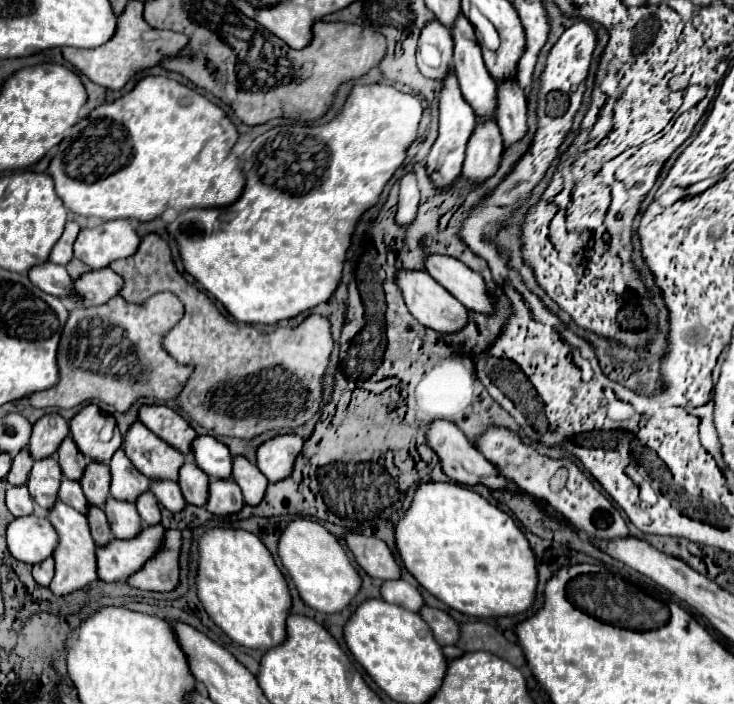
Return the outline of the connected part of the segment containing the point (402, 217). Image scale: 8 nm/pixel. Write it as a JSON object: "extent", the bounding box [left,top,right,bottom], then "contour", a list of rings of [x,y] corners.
{"extent":[396,170,420,226],"contour":[[[410,170],[400,182],[400,202],[396,212],[396,224],[400,226],[410,224],[410,220],[416,216],[418,204],[420,204],[420,188],[416,180],[416,172]]]}

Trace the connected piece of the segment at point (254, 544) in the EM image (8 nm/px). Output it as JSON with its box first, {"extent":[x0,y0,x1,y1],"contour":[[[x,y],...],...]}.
{"extent":[196,526,290,650],"contour":[[[212,526],[198,540],[198,552],[196,594],[214,624],[246,648],[268,650],[280,644],[286,636],[284,614],[290,610],[290,594],[280,568],[260,538],[240,528]]]}

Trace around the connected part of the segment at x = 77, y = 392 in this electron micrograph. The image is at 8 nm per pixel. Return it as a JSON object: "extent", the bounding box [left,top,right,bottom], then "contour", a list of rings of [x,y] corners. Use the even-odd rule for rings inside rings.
{"extent":[30,292,192,412],"contour":[[[160,292],[144,306],[114,296],[102,306],[74,308],[58,346],[60,380],[54,388],[30,394],[30,404],[34,408],[72,408],[86,400],[102,400],[118,412],[126,412],[136,398],[154,396],[158,400],[172,400],[182,390],[192,370],[168,356],[160,338],[182,318],[182,314],[184,306],[172,292]]]}

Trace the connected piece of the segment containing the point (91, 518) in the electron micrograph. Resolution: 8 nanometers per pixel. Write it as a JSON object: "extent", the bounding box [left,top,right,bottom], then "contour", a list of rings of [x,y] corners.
{"extent":[86,504,112,544],"contour":[[[88,504],[88,510],[86,510],[86,518],[88,518],[88,524],[90,524],[90,532],[92,532],[92,538],[96,544],[106,544],[112,534],[110,534],[110,528],[108,528],[108,522],[106,522],[106,516],[104,512],[94,506],[94,504]]]}

